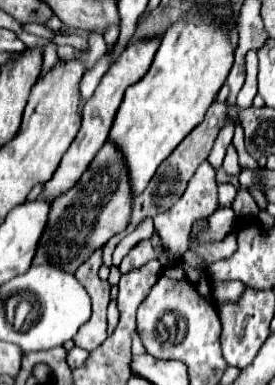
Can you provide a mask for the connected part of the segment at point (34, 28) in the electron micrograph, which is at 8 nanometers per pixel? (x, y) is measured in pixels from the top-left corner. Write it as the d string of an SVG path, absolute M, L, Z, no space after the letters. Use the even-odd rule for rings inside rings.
M38 23L23 24L23 30L25 30L27 33L42 36L48 40L51 40L54 35L54 31L52 29L46 25L41 25Z

